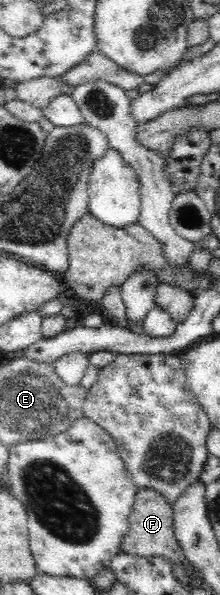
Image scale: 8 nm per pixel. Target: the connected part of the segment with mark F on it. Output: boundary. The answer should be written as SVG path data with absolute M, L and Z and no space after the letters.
M138 488L129 515L129 529L120 544L120 552L142 557L164 556L175 563L183 563L183 552L179 548L173 529L173 511L170 504L154 489Z

